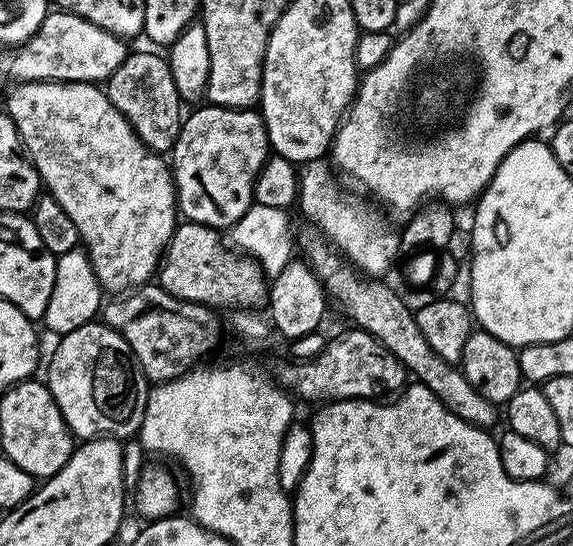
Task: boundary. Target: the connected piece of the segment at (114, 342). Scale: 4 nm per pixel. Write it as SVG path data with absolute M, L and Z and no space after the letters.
M90 323L79 327L75 331L64 334L60 338L61 341L57 345L57 350L53 353L53 358L49 361L49 378L47 378L47 384L51 395L55 399L55 403L59 407L59 411L63 415L63 419L67 423L67 427L73 432L74 438L88 439L94 437L115 437L118 439L136 438L141 432L141 424L143 423L143 415L145 414L145 404L149 398L149 390L151 388L150 382L145 380L145 373L141 370L141 365L137 361L136 355L133 353L133 349L128 343L121 337L121 334L116 333L115 330L109 328L104 323Z

